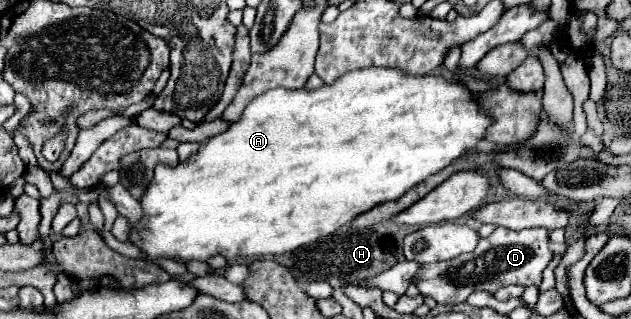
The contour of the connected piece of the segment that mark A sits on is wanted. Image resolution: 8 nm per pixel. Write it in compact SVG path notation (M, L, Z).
M364 68L364 72L350 72L348 76L336 80L336 84L332 86L324 84L322 88L316 90L274 88L264 96L252 100L252 104L246 106L238 122L234 122L226 132L212 136L206 144L200 144L198 152L192 154L186 162L178 162L176 166L158 164L154 168L154 178L140 198L144 220L140 220L140 224L130 228L130 242L140 248L146 260L152 262L166 258L176 262L190 262L190 260L206 262L216 254L222 254L224 258L232 260L266 254L284 254L312 240L318 240L320 236L332 234L336 228L344 226L358 214L366 212L368 208L374 208L378 202L400 198L404 192L408 192L408 188L420 184L428 176L446 168L456 156L460 156L460 152L474 148L476 142L484 138L488 124L490 120L480 112L476 100L468 100L468 90L462 84L444 80L442 76L400 76L400 72L392 72L390 68Z

